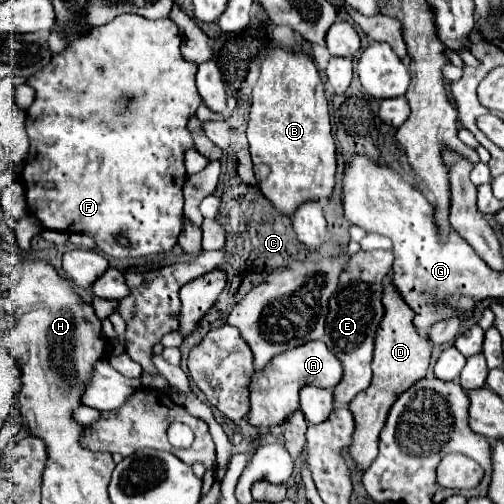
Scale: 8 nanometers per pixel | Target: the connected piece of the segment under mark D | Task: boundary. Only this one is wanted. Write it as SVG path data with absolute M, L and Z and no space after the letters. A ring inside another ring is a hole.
M388 282L384 286L384 308L386 314L378 326L376 334L376 348L374 348L374 360L372 360L372 382L368 390L360 392L350 402L350 412L354 416L354 434L352 444L348 448L352 460L356 462L356 468L360 472L366 472L372 464L372 460L378 454L378 436L384 428L384 422L388 418L388 410L398 400L402 392L406 392L412 384L416 384L420 378L424 378L430 362L432 344L428 342L428 336L418 332L412 324L414 312L412 308L398 296L396 288Z

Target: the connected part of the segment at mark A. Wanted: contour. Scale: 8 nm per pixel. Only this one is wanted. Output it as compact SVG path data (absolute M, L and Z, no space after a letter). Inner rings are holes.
M306 342L298 348L292 348L288 352L282 352L266 364L264 370L256 370L252 376L252 382L248 386L250 390L250 410L246 414L246 422L254 428L270 428L270 426L282 426L300 406L298 404L298 392L304 386L321 386L334 388L342 380L342 364L340 360L326 348L324 342Z

